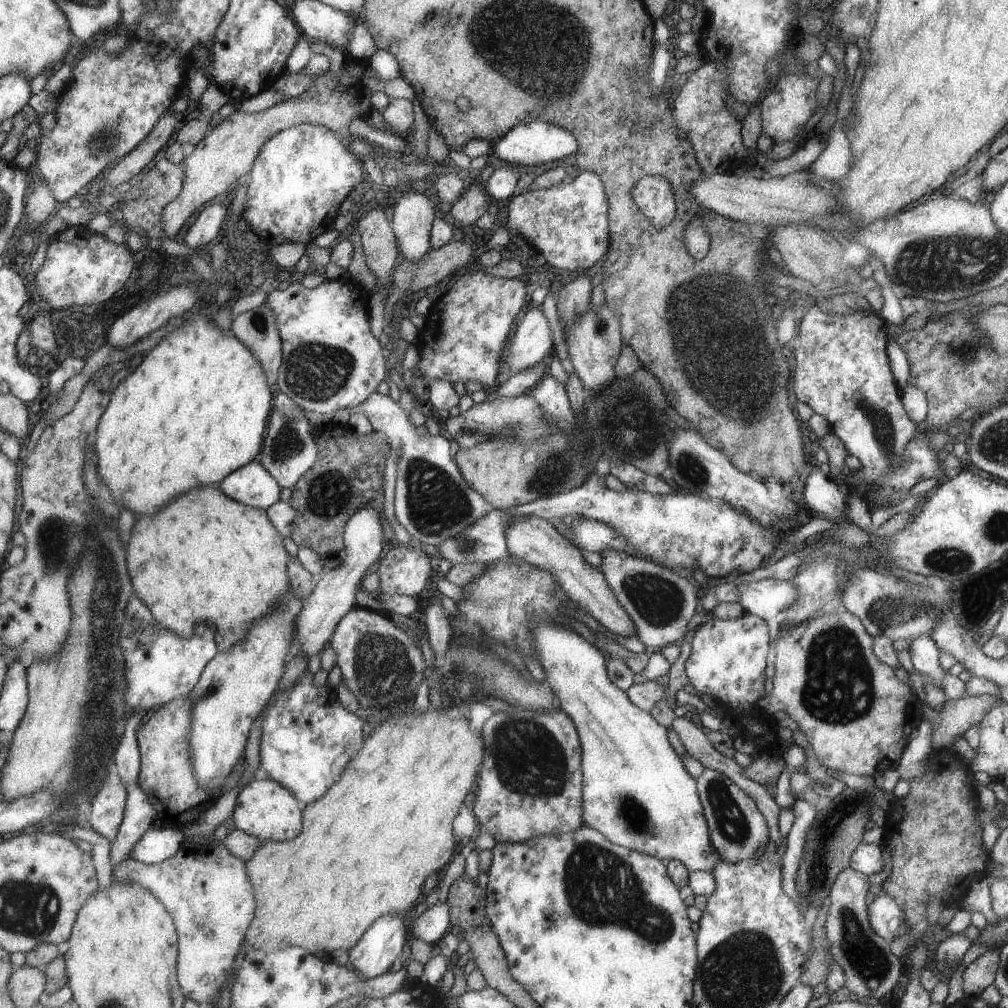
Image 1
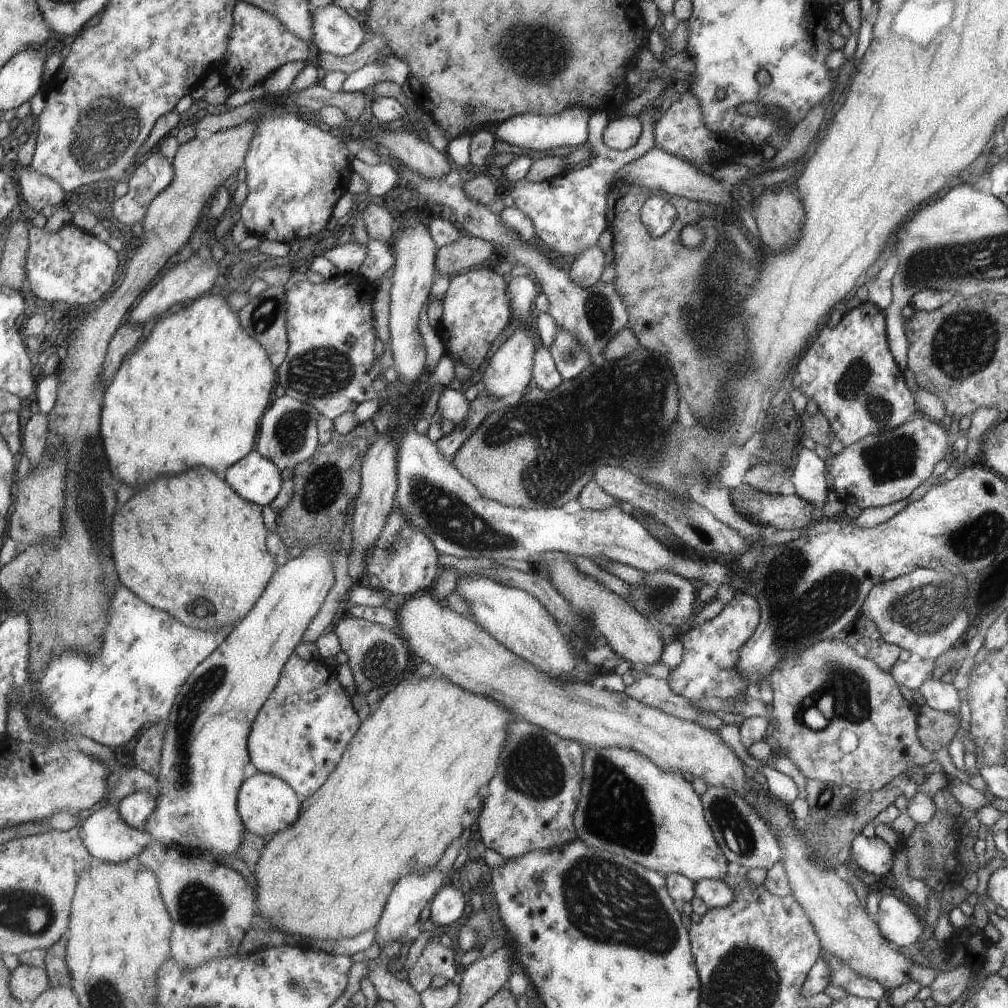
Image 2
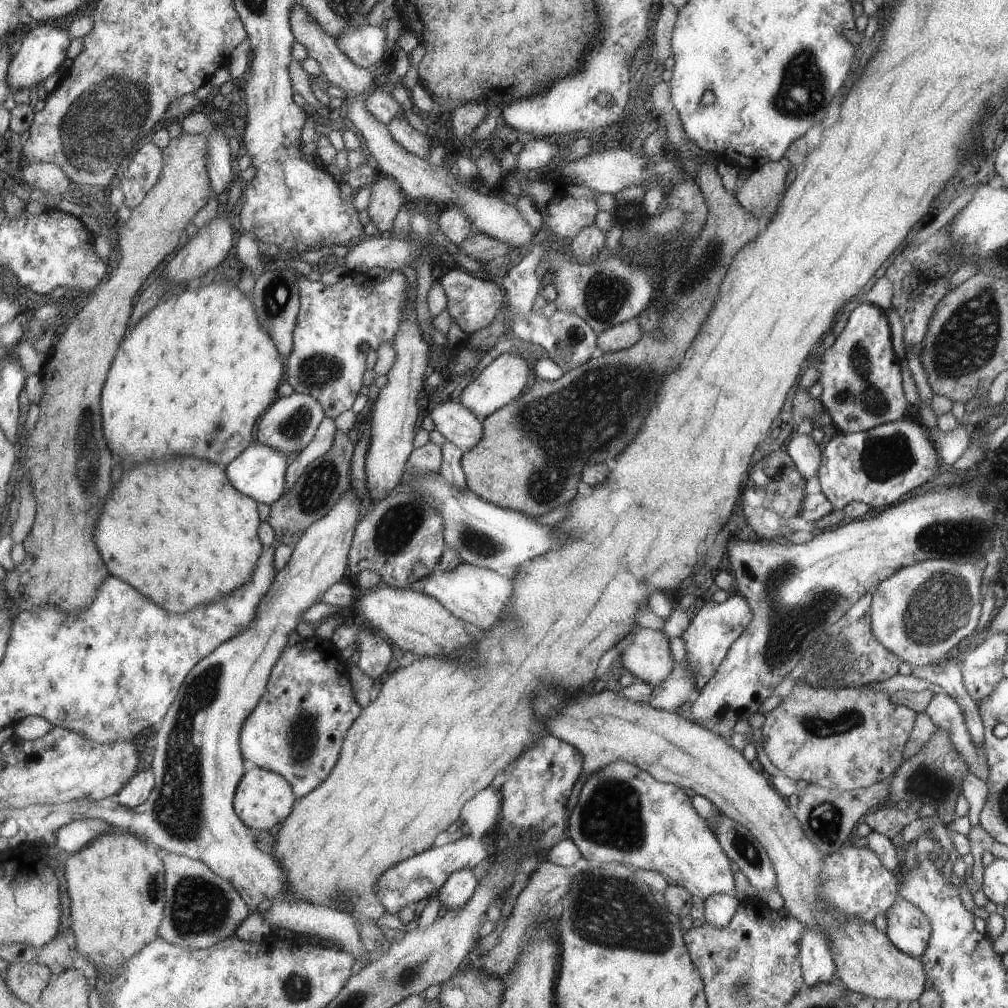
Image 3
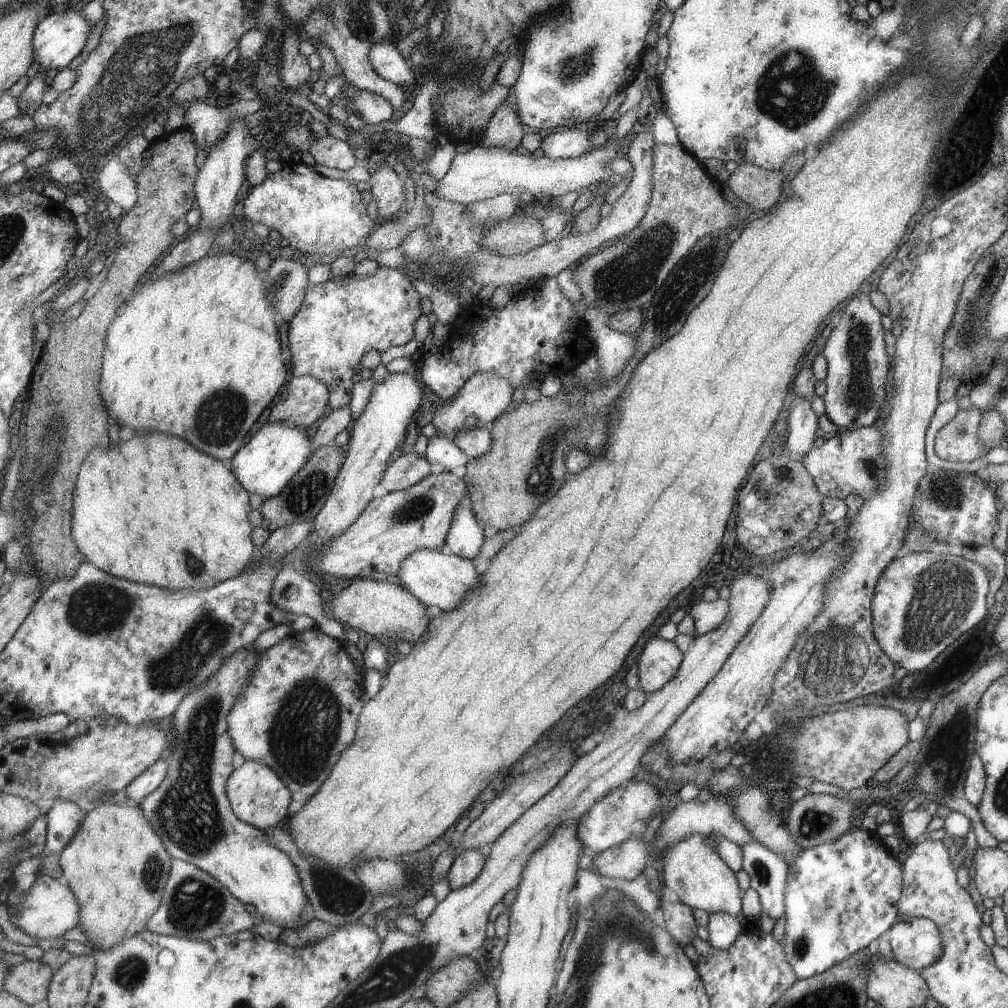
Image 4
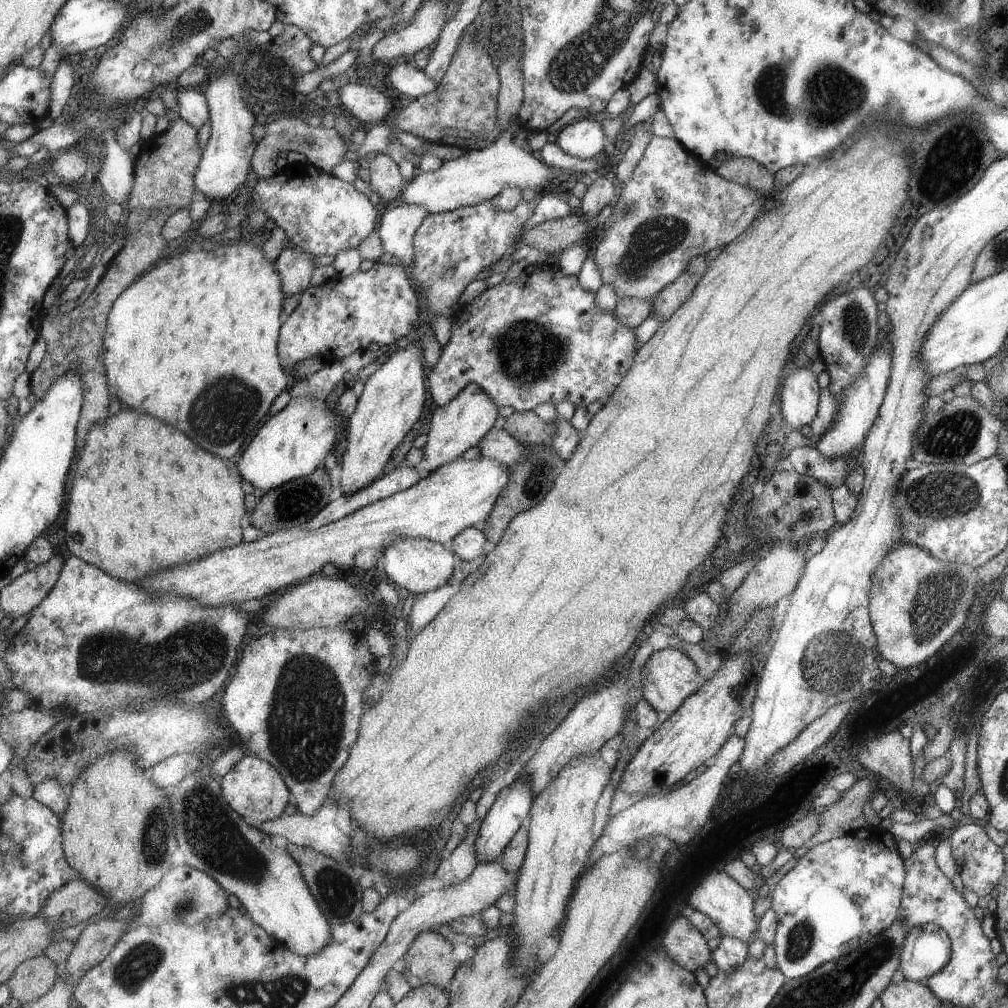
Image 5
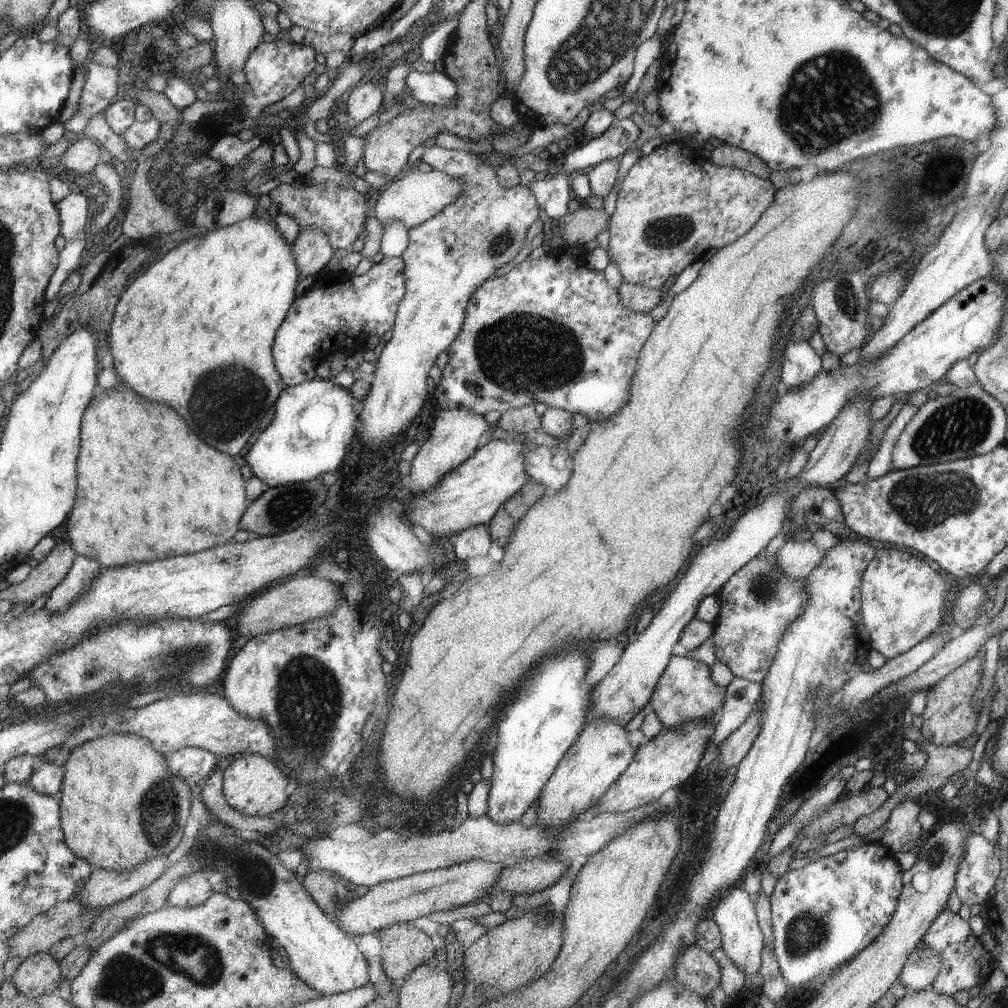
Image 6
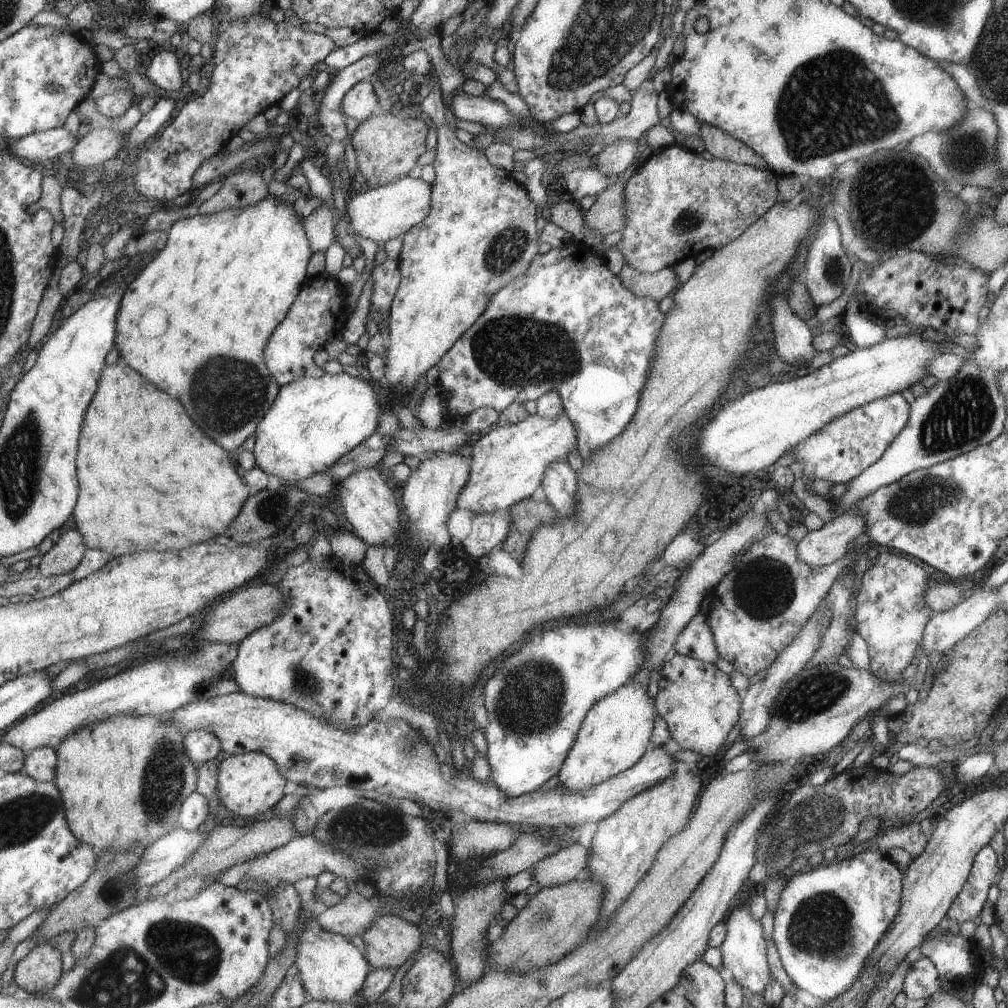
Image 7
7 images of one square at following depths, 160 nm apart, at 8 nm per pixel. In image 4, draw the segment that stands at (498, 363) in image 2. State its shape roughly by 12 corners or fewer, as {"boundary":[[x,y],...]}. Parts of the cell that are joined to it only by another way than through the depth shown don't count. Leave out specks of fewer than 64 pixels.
{"boundary":[[475,373],[437,408],[432,423],[451,438],[511,407],[514,388]]}

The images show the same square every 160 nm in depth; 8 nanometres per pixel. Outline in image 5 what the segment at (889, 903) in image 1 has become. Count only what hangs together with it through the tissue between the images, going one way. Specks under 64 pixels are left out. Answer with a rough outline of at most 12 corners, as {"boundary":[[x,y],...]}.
{"boundary":[[931,922],[907,930],[899,969],[922,982],[950,958],[950,939]]}

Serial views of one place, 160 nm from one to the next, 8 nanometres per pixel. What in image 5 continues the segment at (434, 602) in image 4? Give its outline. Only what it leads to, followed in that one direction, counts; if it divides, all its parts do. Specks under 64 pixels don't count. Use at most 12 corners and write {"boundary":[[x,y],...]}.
{"boundary":[[403,538],[387,546],[390,582],[417,596],[453,578],[443,544]]}

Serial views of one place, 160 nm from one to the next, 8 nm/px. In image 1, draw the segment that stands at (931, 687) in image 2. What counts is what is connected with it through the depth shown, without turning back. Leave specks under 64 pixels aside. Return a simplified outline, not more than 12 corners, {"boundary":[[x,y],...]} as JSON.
{"boundary":[[929,635],[909,641],[912,667],[942,688],[940,650]]}

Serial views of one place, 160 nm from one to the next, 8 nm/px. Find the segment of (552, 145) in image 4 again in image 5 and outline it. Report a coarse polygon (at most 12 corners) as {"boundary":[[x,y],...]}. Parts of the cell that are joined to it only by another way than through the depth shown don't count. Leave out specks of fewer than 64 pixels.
{"boundary":[[569,122],[553,142],[583,160],[601,155],[608,140],[601,122]]}

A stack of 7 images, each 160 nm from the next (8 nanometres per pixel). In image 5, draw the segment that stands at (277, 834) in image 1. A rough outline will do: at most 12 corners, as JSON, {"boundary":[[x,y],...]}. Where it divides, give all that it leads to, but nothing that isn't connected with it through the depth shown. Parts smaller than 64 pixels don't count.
{"boundary":[[242,754],[222,778],[231,809],[248,822],[291,811],[284,775]]}

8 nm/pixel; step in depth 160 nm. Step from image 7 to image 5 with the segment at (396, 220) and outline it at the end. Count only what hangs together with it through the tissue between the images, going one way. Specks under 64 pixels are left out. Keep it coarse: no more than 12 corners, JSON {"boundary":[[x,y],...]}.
{"boundary":[[513,130],[415,176],[403,204],[429,215],[507,188],[564,191],[582,174],[517,147]]}

